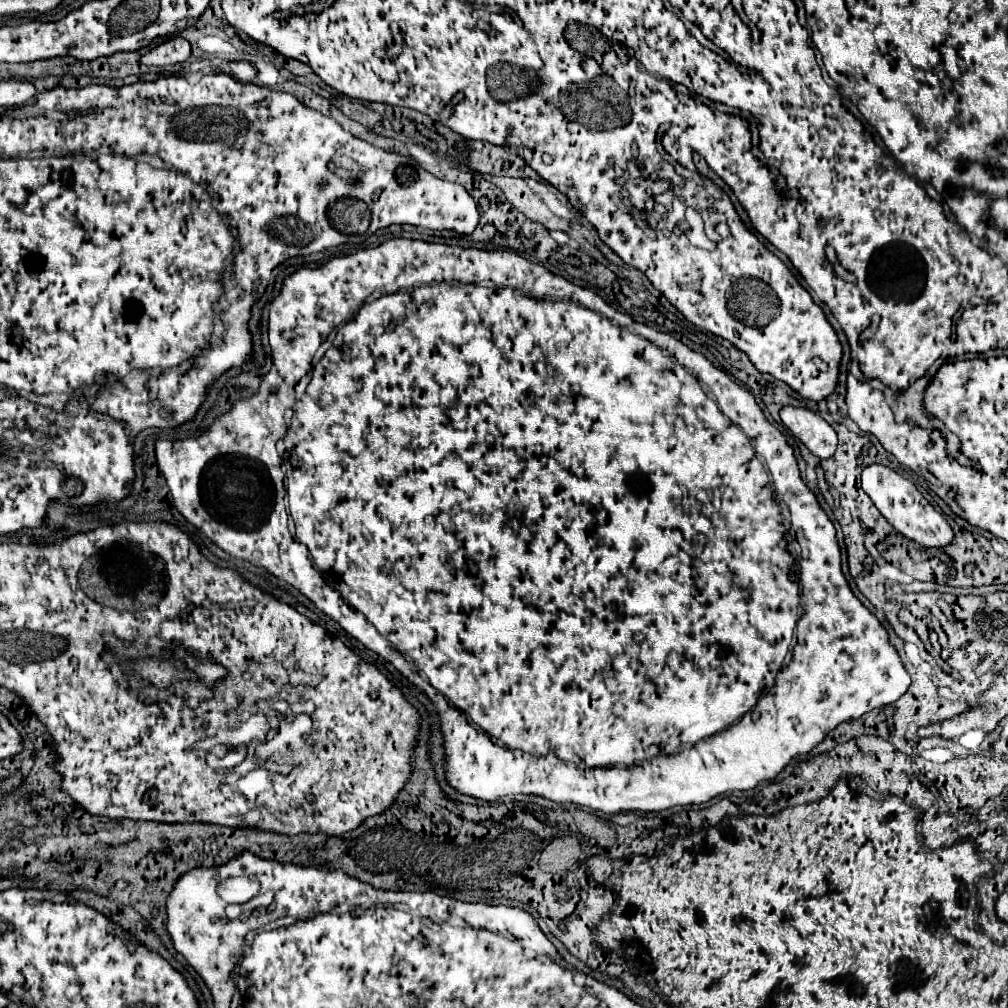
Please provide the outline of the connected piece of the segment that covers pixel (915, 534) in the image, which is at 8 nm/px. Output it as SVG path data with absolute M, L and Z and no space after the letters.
M881 464L867 466L863 470L863 490L873 500L877 510L887 518L887 522L905 538L911 538L917 544L927 548L947 546L953 540L953 530L945 522L945 518L923 498L923 494L915 488L915 484L911 484L907 478L903 478L895 470Z

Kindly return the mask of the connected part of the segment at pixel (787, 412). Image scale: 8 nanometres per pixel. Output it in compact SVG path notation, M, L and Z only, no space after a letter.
M785 406L781 410L783 424L811 450L817 458L831 458L837 448L837 434L835 430L815 412L807 408Z

